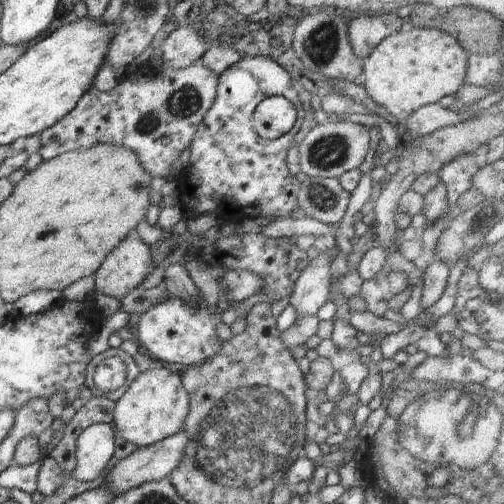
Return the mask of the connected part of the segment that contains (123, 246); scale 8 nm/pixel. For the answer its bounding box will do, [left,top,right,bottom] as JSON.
[95,237,155,299]

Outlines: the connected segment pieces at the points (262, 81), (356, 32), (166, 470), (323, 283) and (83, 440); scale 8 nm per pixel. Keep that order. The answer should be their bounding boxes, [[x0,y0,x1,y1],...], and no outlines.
[[180,57,306,223],[347,12,407,60],[102,430,188,493],[289,245,339,317],[66,422,115,482]]

